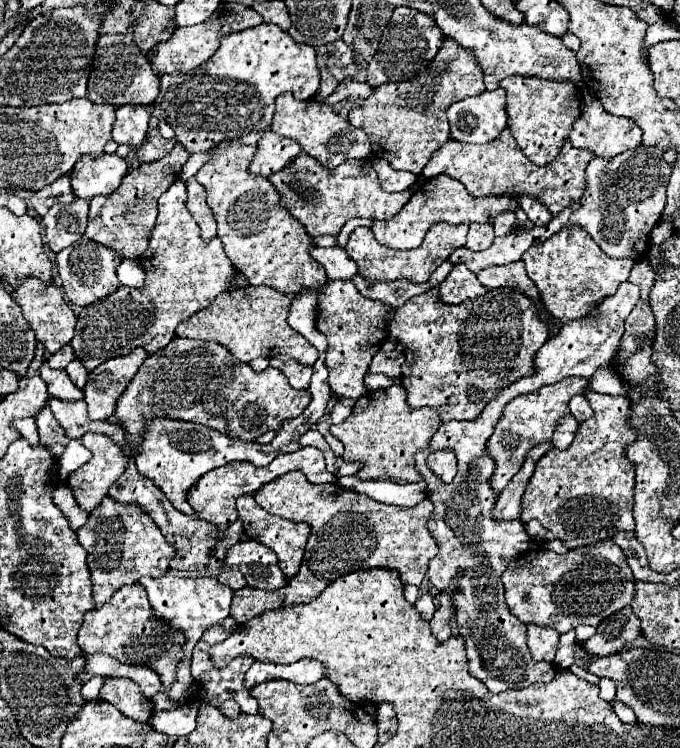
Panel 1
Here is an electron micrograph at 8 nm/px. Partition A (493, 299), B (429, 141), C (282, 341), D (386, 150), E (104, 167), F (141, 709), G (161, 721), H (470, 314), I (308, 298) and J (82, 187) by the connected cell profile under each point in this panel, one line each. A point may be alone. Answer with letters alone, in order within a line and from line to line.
A H
B D
C
E J
F
G
I

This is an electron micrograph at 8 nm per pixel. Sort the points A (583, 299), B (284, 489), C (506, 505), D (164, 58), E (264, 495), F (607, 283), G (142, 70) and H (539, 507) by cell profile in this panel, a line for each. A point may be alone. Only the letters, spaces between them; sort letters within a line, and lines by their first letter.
A F
B E
C
D
G
H

